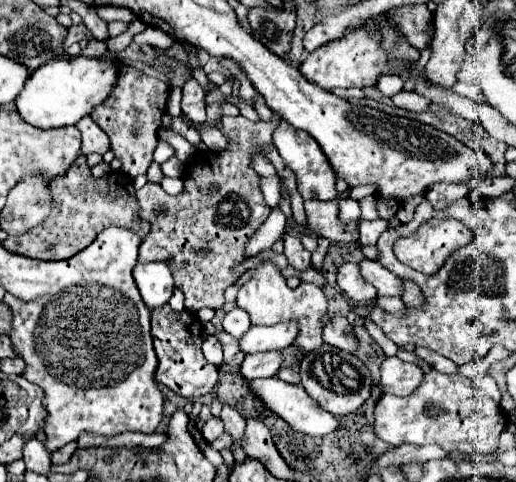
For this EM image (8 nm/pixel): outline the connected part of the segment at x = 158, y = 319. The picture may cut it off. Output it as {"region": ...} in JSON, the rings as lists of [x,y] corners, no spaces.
{"region":[[[169,305],[163,309],[151,311],[151,335],[153,335],[153,345],[155,353],[159,359],[159,365],[155,369],[155,379],[175,391],[181,397],[193,399],[207,395],[213,391],[217,385],[217,367],[207,363],[207,359],[201,353],[201,335],[203,335],[203,325],[197,319],[195,313],[191,311],[173,311]]]}

